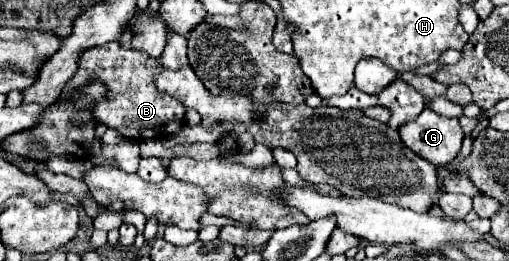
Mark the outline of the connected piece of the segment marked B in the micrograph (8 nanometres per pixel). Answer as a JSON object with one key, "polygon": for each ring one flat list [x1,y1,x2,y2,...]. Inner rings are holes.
{"polygon":[[108,42,104,46,90,48,82,52,80,66,74,78,66,84,60,98,72,100,72,94,78,86,86,86,90,78,102,80,110,94,102,102,98,102,92,110,96,122,106,124,112,130,118,130,124,138,132,142,142,142,146,138,162,138,184,128,186,108,172,96,156,90,156,76,160,70,160,62,148,58,144,52,136,52,132,48,124,48,120,42]]}

